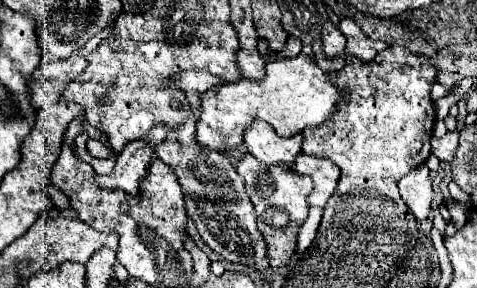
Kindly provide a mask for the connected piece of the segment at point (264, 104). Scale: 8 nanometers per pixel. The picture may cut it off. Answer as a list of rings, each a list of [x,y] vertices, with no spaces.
[[[306,48],[294,58],[280,58],[266,64],[262,80],[242,78],[240,82],[226,82],[220,88],[210,88],[200,96],[202,110],[196,120],[196,140],[216,152],[228,152],[242,144],[244,130],[254,120],[264,120],[276,128],[278,136],[292,136],[306,126],[322,124],[338,102],[338,88],[314,64],[312,52]]]

